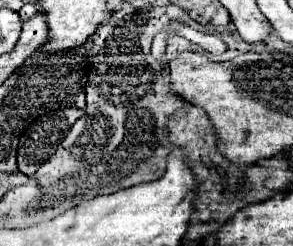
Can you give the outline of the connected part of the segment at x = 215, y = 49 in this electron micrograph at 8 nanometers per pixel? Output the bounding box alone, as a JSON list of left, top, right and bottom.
[170,21,228,55]

